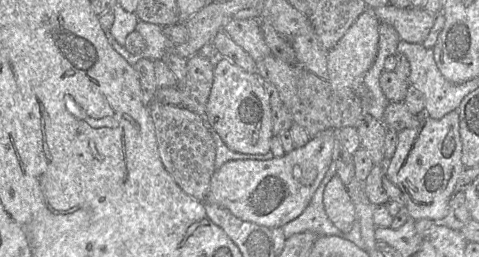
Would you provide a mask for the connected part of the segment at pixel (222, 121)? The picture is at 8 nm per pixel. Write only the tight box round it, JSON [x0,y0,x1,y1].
[205,55,274,154]

